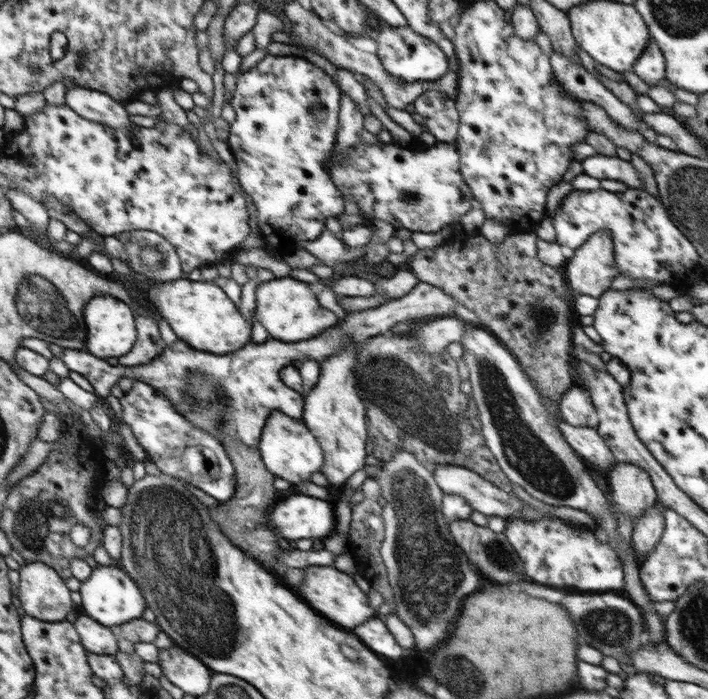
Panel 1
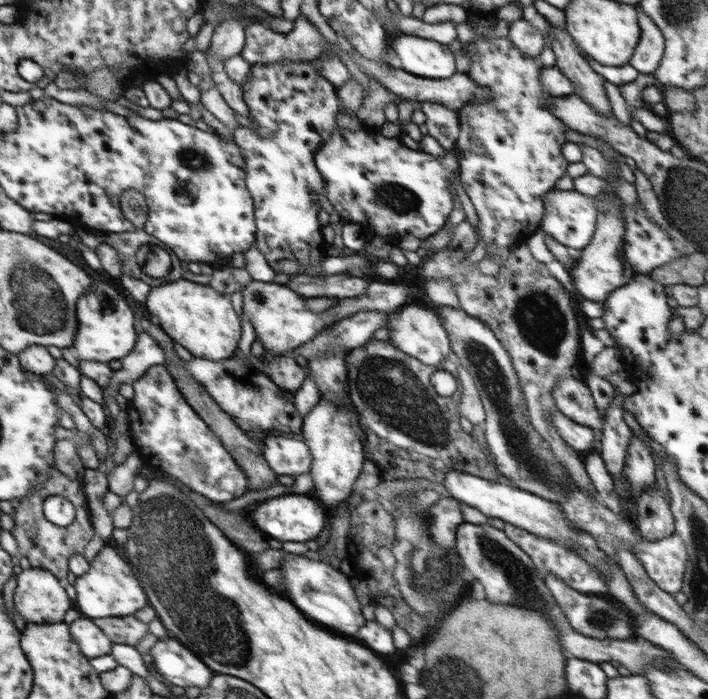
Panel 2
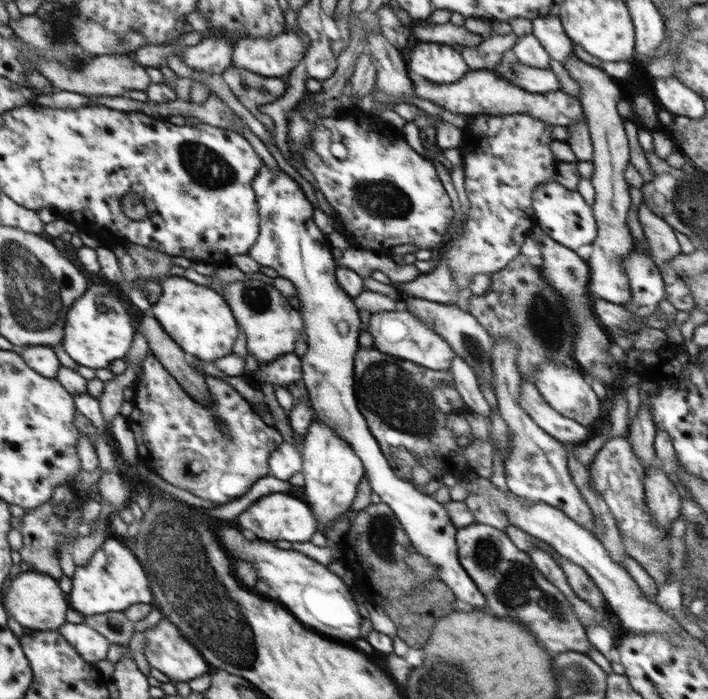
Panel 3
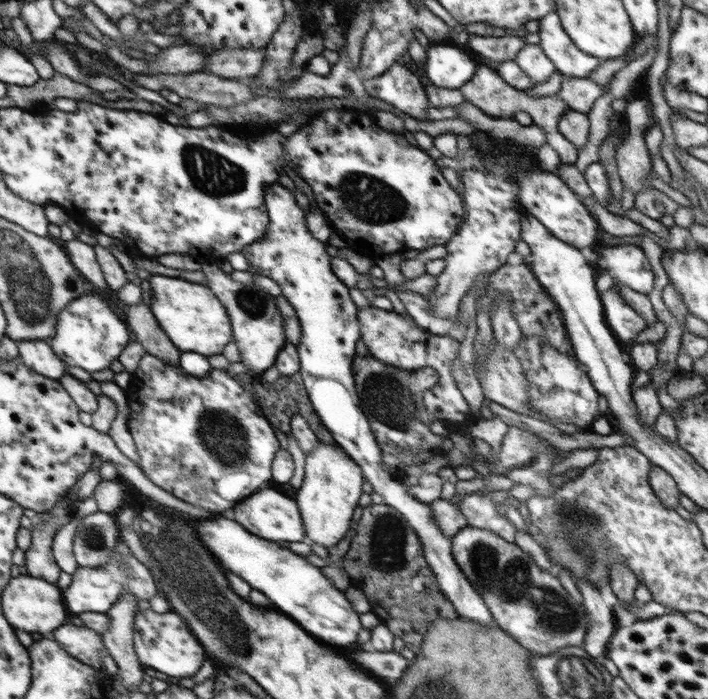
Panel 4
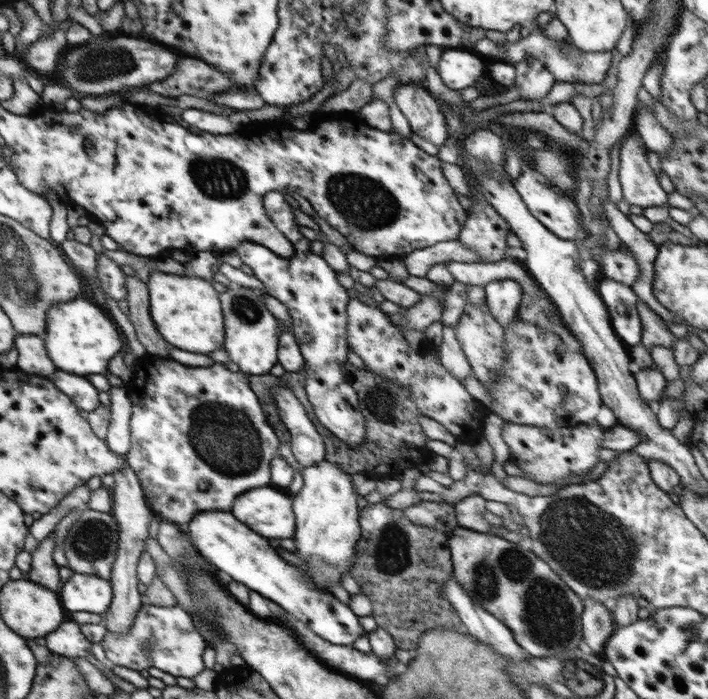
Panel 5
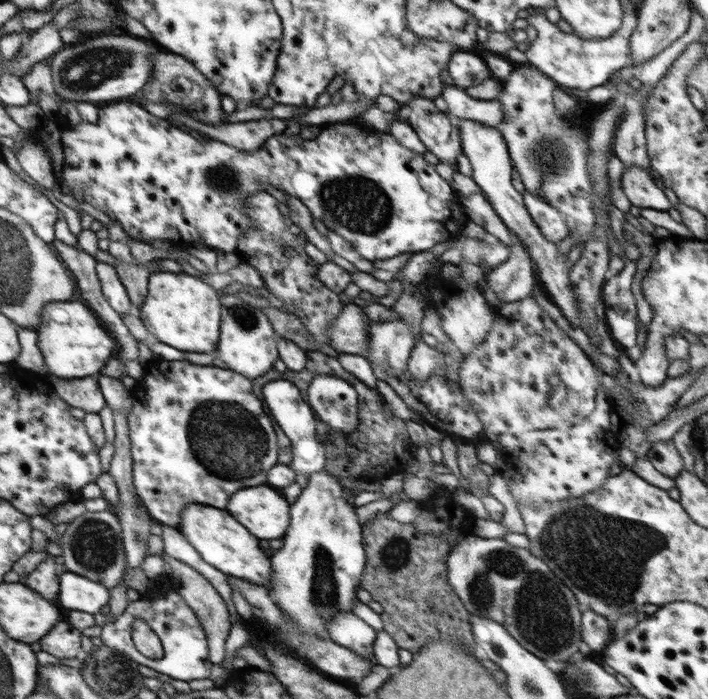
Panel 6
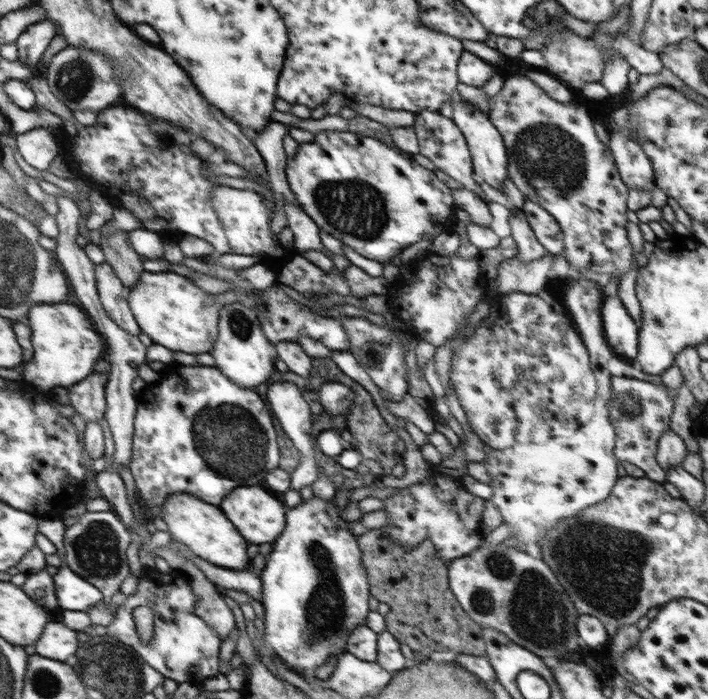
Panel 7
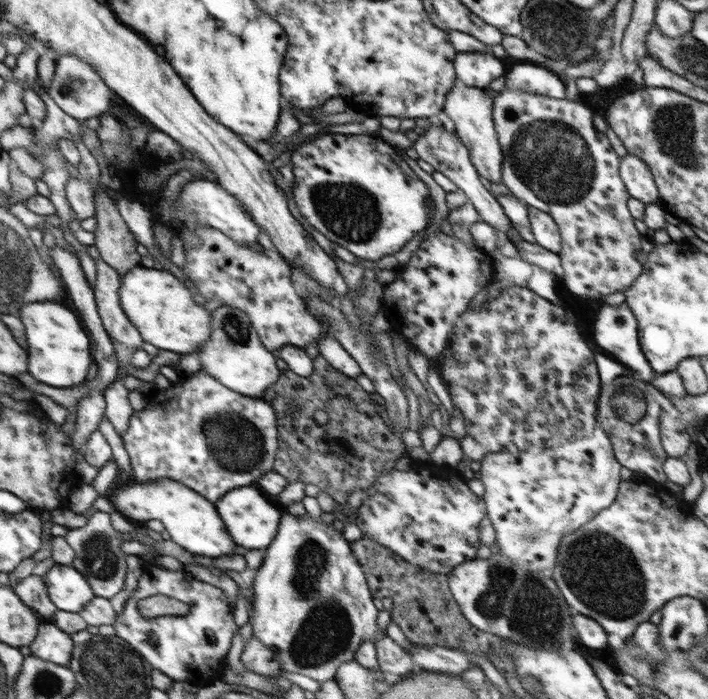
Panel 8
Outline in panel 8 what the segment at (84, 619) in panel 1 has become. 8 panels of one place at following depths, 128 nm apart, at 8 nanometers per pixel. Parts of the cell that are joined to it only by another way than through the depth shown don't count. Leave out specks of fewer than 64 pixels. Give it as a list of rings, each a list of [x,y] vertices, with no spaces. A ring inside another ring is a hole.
[[[42,624],[42,632],[38,632],[38,640],[30,644],[30,652],[34,657],[57,666],[67,667],[70,654],[74,648],[70,634],[57,625]]]

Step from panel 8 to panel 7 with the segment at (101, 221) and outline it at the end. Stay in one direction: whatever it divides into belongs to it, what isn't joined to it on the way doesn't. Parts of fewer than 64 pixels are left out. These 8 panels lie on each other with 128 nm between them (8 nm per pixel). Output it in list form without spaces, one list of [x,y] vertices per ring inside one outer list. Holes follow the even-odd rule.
[[[114,231],[102,233],[99,247],[103,250],[108,263],[129,290],[136,288],[137,278],[145,271],[140,255],[130,246],[129,232]]]

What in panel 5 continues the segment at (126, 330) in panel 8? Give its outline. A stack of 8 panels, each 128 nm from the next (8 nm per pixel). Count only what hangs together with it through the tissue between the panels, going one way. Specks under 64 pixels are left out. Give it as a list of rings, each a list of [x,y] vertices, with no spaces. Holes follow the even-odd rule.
[[[100,254],[97,258],[96,272],[104,293],[112,298],[112,301],[120,302],[127,298],[126,275],[119,264]]]

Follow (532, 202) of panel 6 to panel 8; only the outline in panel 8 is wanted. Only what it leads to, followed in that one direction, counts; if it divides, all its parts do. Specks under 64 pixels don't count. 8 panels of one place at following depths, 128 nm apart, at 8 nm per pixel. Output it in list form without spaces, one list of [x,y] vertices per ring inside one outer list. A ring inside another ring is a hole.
[[[528,205],[529,222],[535,242],[557,255],[561,249],[561,234],[555,221],[546,210]]]

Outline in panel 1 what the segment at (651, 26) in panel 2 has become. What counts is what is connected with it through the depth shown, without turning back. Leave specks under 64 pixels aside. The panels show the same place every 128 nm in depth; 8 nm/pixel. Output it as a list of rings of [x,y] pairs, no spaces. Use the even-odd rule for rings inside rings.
[[[650,36],[642,54],[633,64],[634,72],[650,86],[665,78],[665,56],[658,43]]]

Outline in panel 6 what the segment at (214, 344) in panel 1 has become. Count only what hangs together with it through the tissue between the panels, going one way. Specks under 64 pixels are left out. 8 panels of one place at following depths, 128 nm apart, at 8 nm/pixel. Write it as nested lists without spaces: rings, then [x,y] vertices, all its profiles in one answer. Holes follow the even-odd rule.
[[[159,271],[149,276],[148,294],[137,315],[160,342],[184,352],[212,353],[220,334],[220,310],[220,294],[206,282],[184,272]]]

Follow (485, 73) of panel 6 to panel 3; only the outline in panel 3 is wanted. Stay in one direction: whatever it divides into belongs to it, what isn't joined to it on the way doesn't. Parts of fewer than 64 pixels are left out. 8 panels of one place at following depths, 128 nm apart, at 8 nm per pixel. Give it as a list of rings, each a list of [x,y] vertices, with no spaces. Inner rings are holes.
[[[415,40],[404,56],[412,72],[438,84],[454,84],[470,70],[462,55],[444,43]]]

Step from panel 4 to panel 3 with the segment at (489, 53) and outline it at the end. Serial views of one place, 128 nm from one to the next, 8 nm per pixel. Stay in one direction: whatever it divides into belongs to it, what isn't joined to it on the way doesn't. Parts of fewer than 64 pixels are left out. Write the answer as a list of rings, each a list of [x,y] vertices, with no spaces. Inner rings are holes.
[[[450,21],[444,24],[411,26],[414,39],[422,42],[437,42],[447,45],[478,46],[483,42],[482,35],[472,33],[463,26],[456,26]]]

